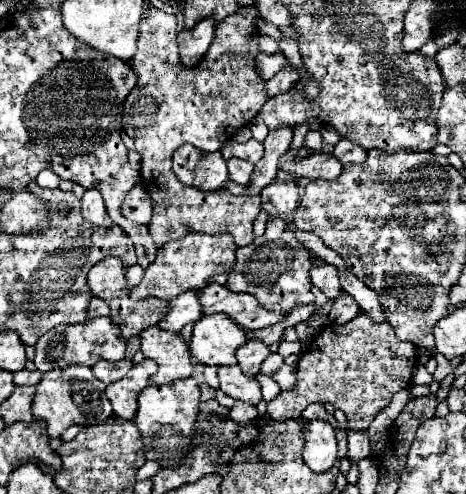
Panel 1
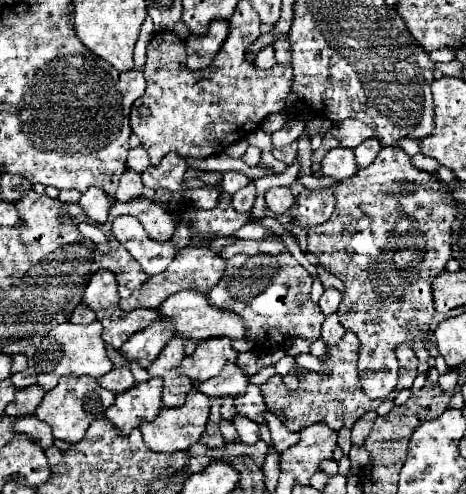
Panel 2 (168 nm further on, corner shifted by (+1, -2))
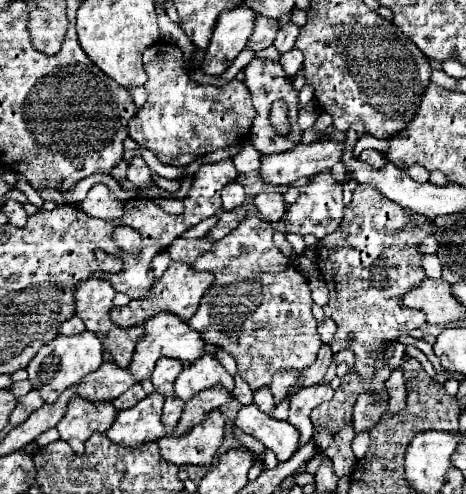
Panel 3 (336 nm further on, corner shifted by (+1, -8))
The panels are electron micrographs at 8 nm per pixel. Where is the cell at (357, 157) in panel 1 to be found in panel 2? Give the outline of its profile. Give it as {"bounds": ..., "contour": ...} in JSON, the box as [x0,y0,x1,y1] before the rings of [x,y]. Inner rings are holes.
{"bounds":[354,140,380,168],"contour":[[[364,140],[360,146],[354,148],[354,154],[356,154],[356,162],[358,162],[358,168],[366,168],[374,162],[376,154],[380,152],[380,142],[378,140]]]}

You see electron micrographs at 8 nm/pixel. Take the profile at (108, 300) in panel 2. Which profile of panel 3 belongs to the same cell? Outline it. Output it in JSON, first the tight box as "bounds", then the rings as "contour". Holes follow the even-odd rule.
{"bounds":[76,278,144,368],"contour":[[[92,278],[92,280],[80,282],[76,286],[76,316],[80,316],[84,320],[84,324],[86,324],[86,328],[92,330],[98,336],[98,340],[102,342],[102,346],[112,352],[116,364],[122,366],[122,368],[126,368],[130,364],[130,360],[132,360],[132,354],[136,350],[136,344],[144,336],[144,326],[132,326],[132,328],[120,328],[120,326],[116,326],[110,320],[110,308],[114,306],[112,304],[114,296],[116,296],[116,290],[106,280]]]}

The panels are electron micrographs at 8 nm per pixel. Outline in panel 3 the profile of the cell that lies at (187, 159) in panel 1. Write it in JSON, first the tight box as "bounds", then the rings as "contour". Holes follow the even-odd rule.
{"bounds":[128,156,154,190],"contour":[[[136,156],[136,158],[130,162],[130,166],[128,166],[128,180],[130,180],[138,190],[142,190],[142,188],[146,188],[146,186],[154,186],[152,170],[150,170],[150,166],[148,166],[140,156]]]}

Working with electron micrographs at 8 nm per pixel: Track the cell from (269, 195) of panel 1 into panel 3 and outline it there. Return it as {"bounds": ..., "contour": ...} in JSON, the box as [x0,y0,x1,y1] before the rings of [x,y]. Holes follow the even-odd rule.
{"bounds":[254,192,286,222],"contour":[[[262,192],[262,194],[258,194],[254,198],[254,204],[256,204],[258,212],[262,214],[262,218],[268,220],[268,222],[282,220],[282,216],[286,212],[284,196],[282,194],[276,194],[276,192]]]}

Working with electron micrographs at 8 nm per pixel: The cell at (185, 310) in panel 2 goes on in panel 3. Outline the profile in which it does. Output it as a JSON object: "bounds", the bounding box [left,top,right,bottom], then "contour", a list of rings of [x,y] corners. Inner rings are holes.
{"bounds":[130,312,204,382],"contour":[[[162,312],[158,316],[152,316],[146,320],[144,324],[146,328],[146,338],[140,340],[140,344],[136,346],[134,358],[130,362],[130,370],[136,376],[136,382],[142,382],[144,378],[150,378],[154,364],[158,362],[160,356],[170,356],[170,358],[178,358],[180,362],[188,362],[192,364],[194,360],[198,360],[204,354],[204,338],[200,336],[200,332],[196,332],[194,328],[190,328],[190,324],[186,320],[182,320],[180,316],[174,316],[170,312]]]}

